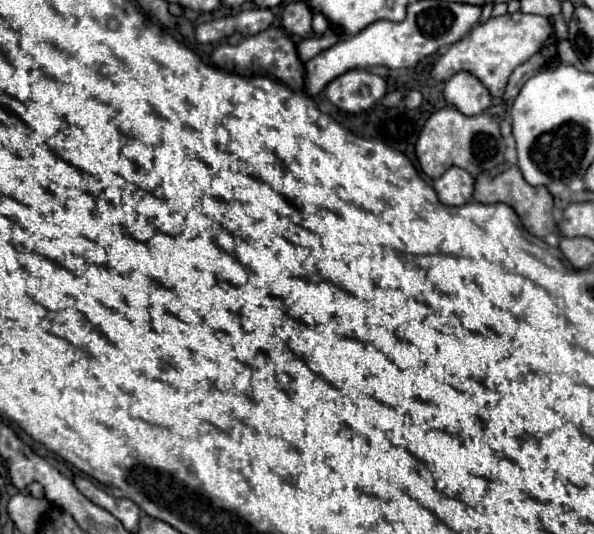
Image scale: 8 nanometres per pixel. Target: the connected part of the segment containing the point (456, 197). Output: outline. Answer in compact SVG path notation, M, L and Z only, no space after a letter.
M449 168L441 178L433 182L433 188L445 206L463 206L473 196L475 180L463 168Z

